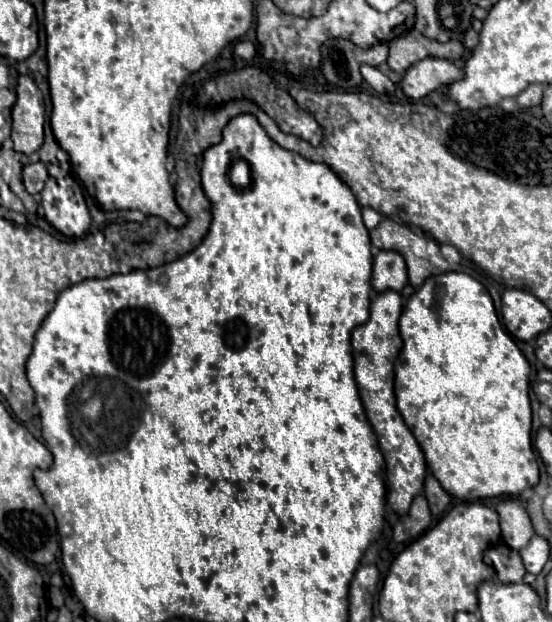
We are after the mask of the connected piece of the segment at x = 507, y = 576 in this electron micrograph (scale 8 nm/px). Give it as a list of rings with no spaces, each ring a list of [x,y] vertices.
[[[496,545],[496,547],[487,549],[484,555],[490,561],[490,565],[494,567],[496,577],[502,583],[520,583],[522,581],[526,569],[524,569],[524,563],[522,563],[518,551],[512,551],[510,547],[504,547],[504,545]]]

